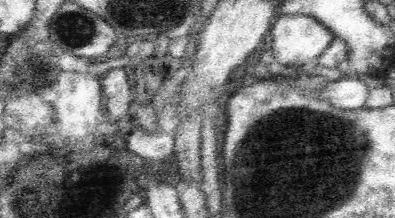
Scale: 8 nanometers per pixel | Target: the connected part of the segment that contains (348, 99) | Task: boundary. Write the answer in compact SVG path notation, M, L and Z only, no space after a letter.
M345 74L338 81L326 83L320 93L336 109L362 109L368 90L368 86L358 77Z

